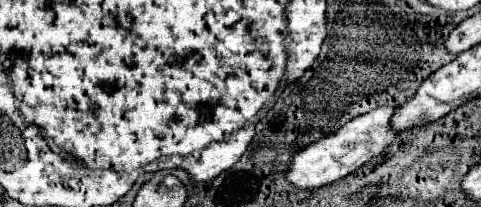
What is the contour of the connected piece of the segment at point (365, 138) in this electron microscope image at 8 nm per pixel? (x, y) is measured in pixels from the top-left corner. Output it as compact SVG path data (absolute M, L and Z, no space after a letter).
M378 107L366 115L360 115L340 127L338 131L306 145L298 153L292 155L288 169L286 169L286 181L294 185L296 189L320 189L324 185L330 185L356 169L360 169L364 163L368 163L372 157L384 153L384 149L394 141L396 133L388 127L388 121L392 117L392 107Z

